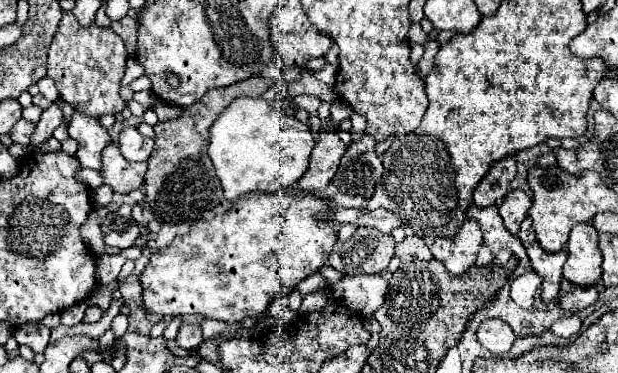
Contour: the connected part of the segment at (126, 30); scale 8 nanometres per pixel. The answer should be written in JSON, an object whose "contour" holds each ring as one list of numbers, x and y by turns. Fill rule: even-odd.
{"contour":[[123,17,119,21,113,21,111,23,113,31,117,35,121,35,121,39,125,41,125,47,127,47,127,53,129,57,135,57,135,43,137,43,137,21,133,17]]}

